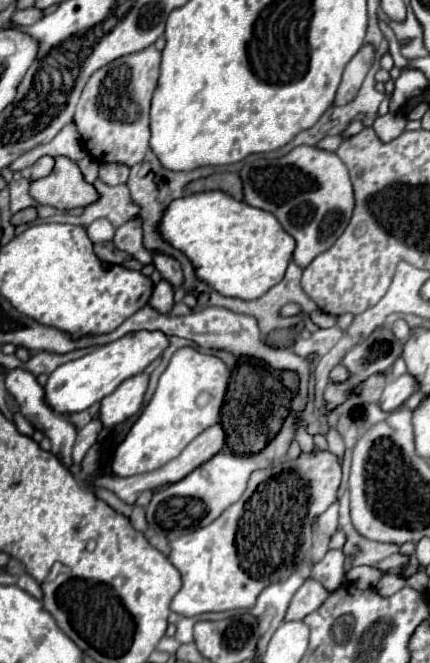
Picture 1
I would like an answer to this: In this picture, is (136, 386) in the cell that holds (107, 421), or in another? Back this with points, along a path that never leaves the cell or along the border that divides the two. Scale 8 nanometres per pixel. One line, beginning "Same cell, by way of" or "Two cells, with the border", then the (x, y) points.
Same cell, by way of (110, 419)

